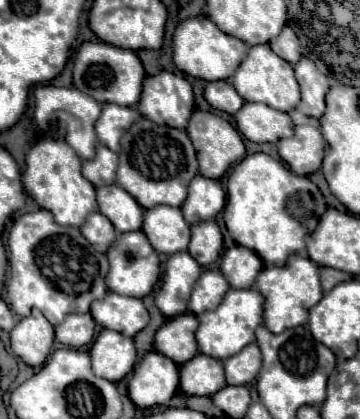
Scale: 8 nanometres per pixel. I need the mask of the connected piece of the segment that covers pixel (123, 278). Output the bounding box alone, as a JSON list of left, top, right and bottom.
[106,230,160,298]

